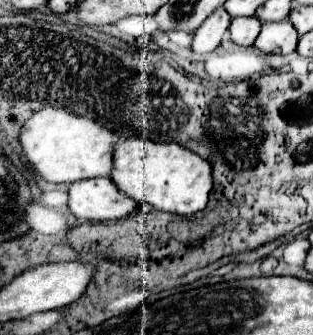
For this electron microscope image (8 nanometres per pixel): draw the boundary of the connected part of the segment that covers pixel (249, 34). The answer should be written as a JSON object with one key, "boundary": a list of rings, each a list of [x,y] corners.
{"boundary":[[[251,16],[251,18],[233,18],[229,32],[231,32],[231,40],[239,46],[253,46],[255,38],[259,36],[261,30],[261,22]]]}

